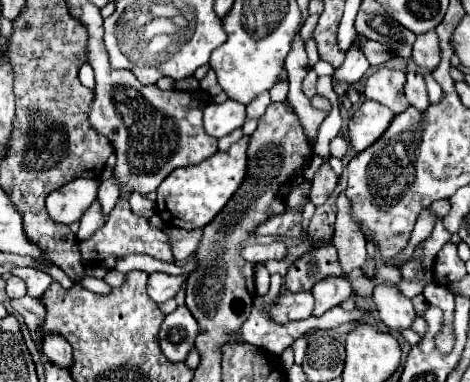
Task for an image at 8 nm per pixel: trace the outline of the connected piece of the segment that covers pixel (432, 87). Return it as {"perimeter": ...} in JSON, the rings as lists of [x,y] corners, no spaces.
{"perimeter":[[[427,72],[425,74],[425,84],[427,84],[427,92],[429,92],[429,102],[431,104],[439,104],[443,100],[443,90],[441,86],[433,80],[433,76]]]}

